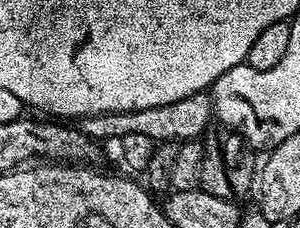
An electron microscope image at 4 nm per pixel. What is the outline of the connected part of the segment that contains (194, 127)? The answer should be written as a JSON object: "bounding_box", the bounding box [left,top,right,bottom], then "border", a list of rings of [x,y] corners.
{"bounding_box":[80,92,212,142],"border":[[[197,92],[180,102],[168,102],[168,106],[152,106],[148,110],[135,112],[105,112],[95,116],[81,117],[80,127],[84,134],[93,140],[107,142],[117,141],[124,134],[148,134],[156,142],[194,142],[198,135],[212,124],[212,101],[206,92]]]}

